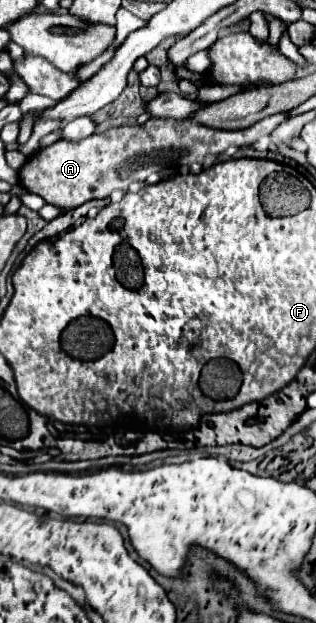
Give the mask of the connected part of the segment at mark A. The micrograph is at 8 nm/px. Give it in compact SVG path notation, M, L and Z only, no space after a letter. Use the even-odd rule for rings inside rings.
M274 114L250 128L232 132L208 128L196 120L150 118L146 124L116 126L82 140L58 140L46 148L40 148L24 162L18 172L18 180L28 192L42 196L46 204L52 204L62 212L70 212L88 200L108 198L114 190L126 192L132 182L148 180L150 176L144 176L146 164L154 172L160 172L160 168L174 168L180 172L192 162L202 164L208 154L216 156L230 146L240 148L254 144L262 136L268 136L286 118L286 114Z

